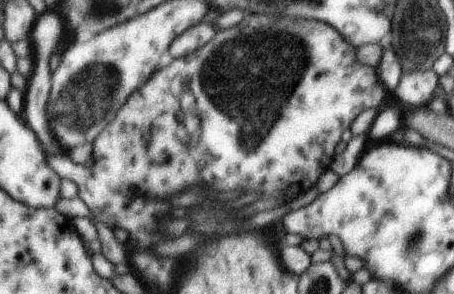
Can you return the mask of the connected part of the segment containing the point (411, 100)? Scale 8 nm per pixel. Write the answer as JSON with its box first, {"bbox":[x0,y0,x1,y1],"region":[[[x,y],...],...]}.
{"bbox":[394,69,438,108],"region":[[[416,69],[403,73],[394,94],[402,103],[414,108],[429,105],[438,86],[438,75],[432,70]]]}

